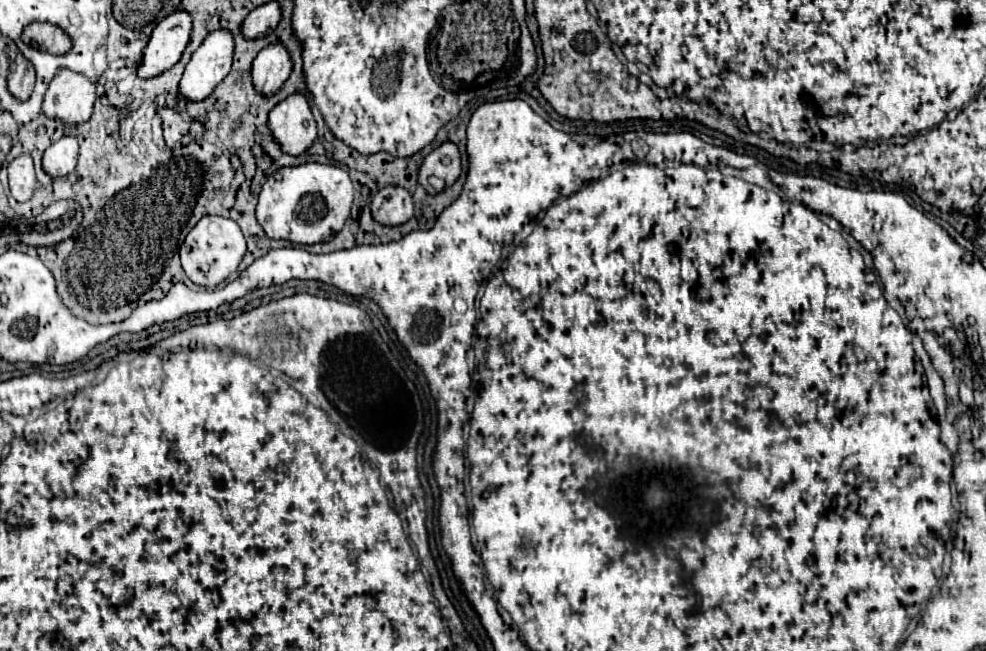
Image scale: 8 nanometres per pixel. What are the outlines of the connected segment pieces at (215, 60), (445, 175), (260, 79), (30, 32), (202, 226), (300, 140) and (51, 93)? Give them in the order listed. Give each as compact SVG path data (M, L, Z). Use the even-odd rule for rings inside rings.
M211 31L201 47L193 53L179 83L183 99L199 101L213 93L217 83L225 79L233 63L233 35L231 31Z
M447 141L441 147L437 147L435 151L431 151L423 159L423 165L419 167L419 185L429 195L435 195L437 191L427 183L427 179L431 175L445 179L447 187L451 187L457 181L459 173L461 173L461 155L459 155L459 149L457 149L457 145L453 145L453 143Z
M273 43L271 47L265 47L253 61L253 85L259 93L271 95L289 79L291 71L293 61L287 47L283 47L283 43Z
M29 23L23 29L23 41L49 53L67 53L73 45L71 37L59 25L53 23Z
M203 217L189 233L189 237L185 237L179 255L181 255L181 265L187 273L187 277L195 283L195 285L203 285L203 287L217 287L221 285L231 273L237 271L243 255L245 255L245 237L241 233L241 227L225 217Z
M295 93L277 103L269 115L269 129L289 155L305 153L317 135L317 123L305 95Z
M59 69L55 79L51 81L45 101L43 113L65 123L83 123L91 117L95 103L95 83L77 71Z

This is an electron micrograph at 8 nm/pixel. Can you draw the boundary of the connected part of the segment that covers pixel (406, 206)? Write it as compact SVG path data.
M383 187L371 201L371 215L385 227L403 225L413 217L413 197L403 187Z

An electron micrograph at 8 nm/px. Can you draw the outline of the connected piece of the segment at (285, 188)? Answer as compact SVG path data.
M303 163L297 167L283 167L265 181L259 193L257 221L271 239L315 245L331 241L343 229L351 213L351 203L353 185L347 171L335 165Z

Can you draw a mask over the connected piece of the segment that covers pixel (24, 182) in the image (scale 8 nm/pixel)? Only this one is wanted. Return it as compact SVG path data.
M19 155L9 163L9 187L17 201L29 201L35 193L34 163L30 155Z

